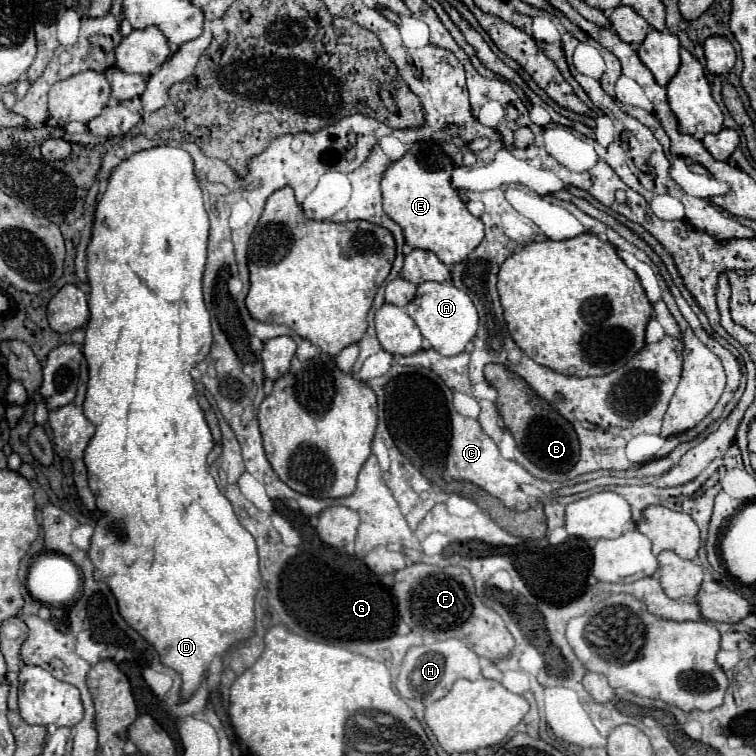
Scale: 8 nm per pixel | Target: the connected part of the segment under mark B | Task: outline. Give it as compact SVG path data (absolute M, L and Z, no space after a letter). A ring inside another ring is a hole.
M488 364L484 368L484 378L496 388L496 408L504 420L504 426L514 436L518 450L532 460L542 470L568 472L578 462L578 438L572 424L562 418L546 400L534 394L534 390L516 374L512 374L502 364Z

